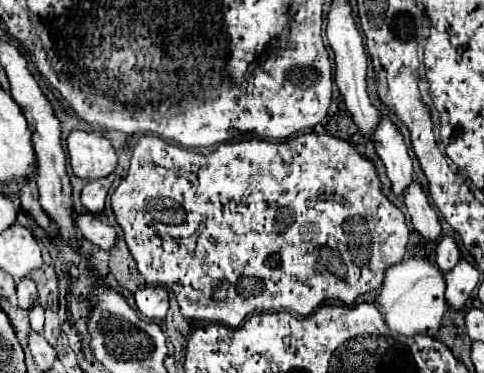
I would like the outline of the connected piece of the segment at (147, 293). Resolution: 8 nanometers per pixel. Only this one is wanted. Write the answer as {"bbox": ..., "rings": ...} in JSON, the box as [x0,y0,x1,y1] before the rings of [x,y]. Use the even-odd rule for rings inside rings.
{"bbox":[134,286,168,320],"rings":[[[148,286],[134,294],[136,308],[150,320],[164,318],[168,312],[168,292],[160,286]]]}

